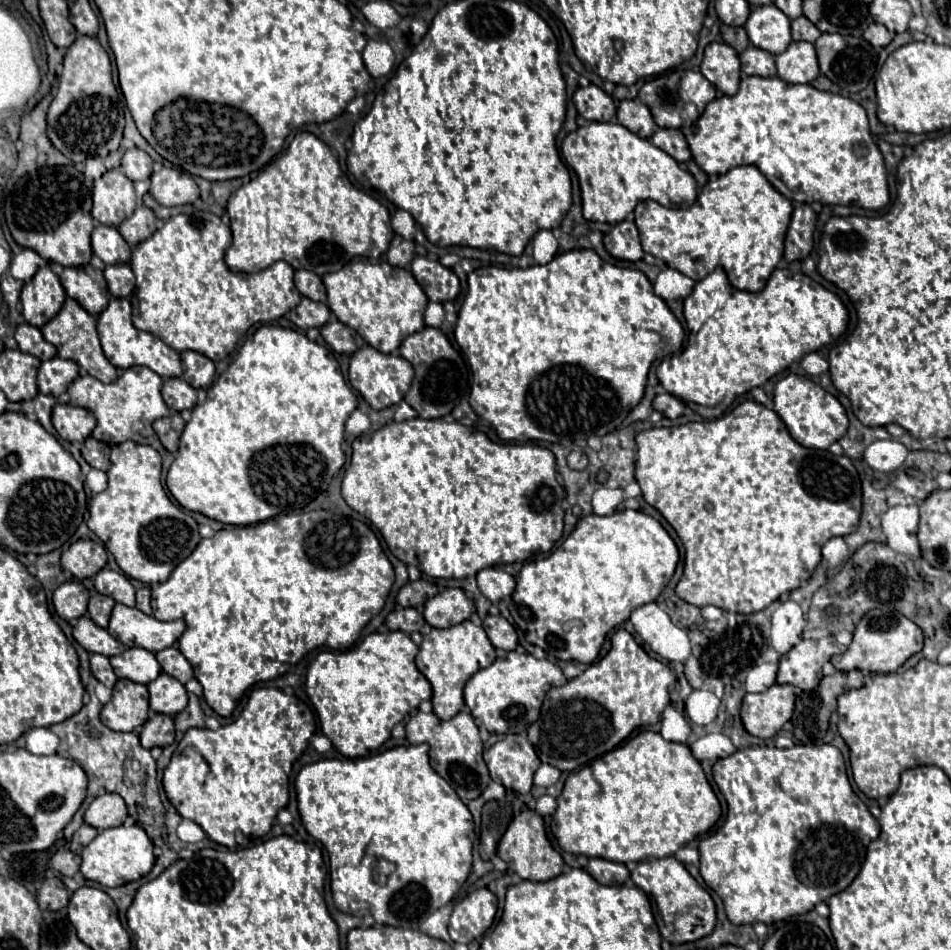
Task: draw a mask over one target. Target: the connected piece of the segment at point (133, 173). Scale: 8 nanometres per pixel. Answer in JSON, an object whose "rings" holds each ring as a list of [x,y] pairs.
{"rings":[[[131,149],[131,151],[125,151],[121,159],[121,167],[131,181],[141,181],[141,179],[149,179],[153,171],[153,159],[141,149]]]}

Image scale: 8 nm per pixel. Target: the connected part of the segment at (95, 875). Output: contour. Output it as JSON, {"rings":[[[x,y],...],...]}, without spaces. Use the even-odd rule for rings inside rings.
{"rings":[[[121,825],[103,829],[81,853],[81,873],[85,879],[97,881],[105,887],[119,887],[147,875],[155,863],[153,843],[139,825]]]}

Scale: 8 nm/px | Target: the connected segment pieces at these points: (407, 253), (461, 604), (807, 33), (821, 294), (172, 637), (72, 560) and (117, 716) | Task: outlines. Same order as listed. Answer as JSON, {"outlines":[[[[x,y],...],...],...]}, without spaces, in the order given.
{"outlines":[[[[395,235],[387,251],[387,261],[395,267],[409,267],[413,257],[415,257],[415,243]]],[[[445,589],[425,603],[423,615],[431,627],[453,627],[467,621],[475,611],[475,605],[465,597],[463,589]]],[[[807,17],[793,19],[791,33],[793,33],[793,41],[807,41],[807,43],[815,43],[817,37],[821,35],[821,31]]],[[[721,267],[711,271],[705,279],[697,281],[693,293],[683,303],[683,313],[689,329],[687,347],[667,357],[657,367],[657,379],[665,391],[681,401],[697,405],[695,409],[705,419],[721,417],[737,397],[743,393],[761,387],[771,377],[785,371],[793,361],[799,361],[803,355],[813,353],[829,343],[835,343],[847,327],[847,309],[841,299],[815,283],[803,273],[793,273],[791,269],[775,269],[763,291],[749,293],[731,287],[727,275]]],[[[117,603],[111,611],[107,631],[125,647],[143,647],[151,653],[157,653],[177,643],[177,639],[185,631],[185,623],[183,619],[159,621],[135,607]]],[[[79,539],[61,555],[61,567],[69,571],[75,579],[93,577],[105,565],[107,565],[105,547],[95,541]]],[[[119,679],[109,703],[101,709],[101,723],[113,731],[135,731],[147,721],[149,693],[141,683]]]]}

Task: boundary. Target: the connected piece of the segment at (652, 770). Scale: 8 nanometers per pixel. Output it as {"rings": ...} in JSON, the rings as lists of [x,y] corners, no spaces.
{"rings":[[[641,731],[637,733],[635,737],[631,737],[629,741],[625,741],[623,745],[619,745],[617,749],[605,753],[603,757],[598,757],[591,763],[587,764],[587,767],[571,773],[565,781],[565,787],[563,787],[563,793],[559,795],[557,799],[557,811],[553,813],[553,819],[551,819],[551,833],[555,835],[559,847],[567,853],[573,853],[573,855],[587,855],[587,857],[601,857],[601,859],[607,859],[607,861],[617,861],[617,863],[631,863],[631,861],[645,861],[645,859],[651,859],[651,857],[667,857],[667,855],[675,855],[677,849],[681,849],[683,845],[687,845],[689,841],[693,841],[697,835],[708,832],[719,819],[721,815],[721,807],[719,807],[719,799],[715,797],[699,761],[691,755],[689,747],[683,745],[683,743],[669,743],[665,741],[659,733],[653,733],[653,731]]]}

